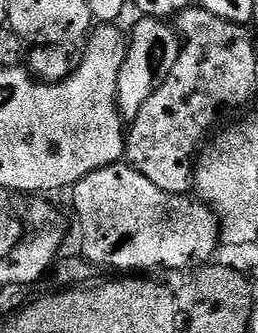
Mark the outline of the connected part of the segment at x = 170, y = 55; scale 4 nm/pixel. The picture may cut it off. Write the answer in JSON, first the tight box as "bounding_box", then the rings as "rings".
{"bounding_box":[119,16,181,119],"rings":[[[142,16],[141,21],[133,25],[133,34],[127,37],[125,62],[121,68],[121,84],[119,86],[119,108],[122,118],[132,119],[139,115],[139,107],[155,95],[155,91],[171,75],[171,67],[179,63],[181,54],[181,34],[168,20],[160,17]]]}

